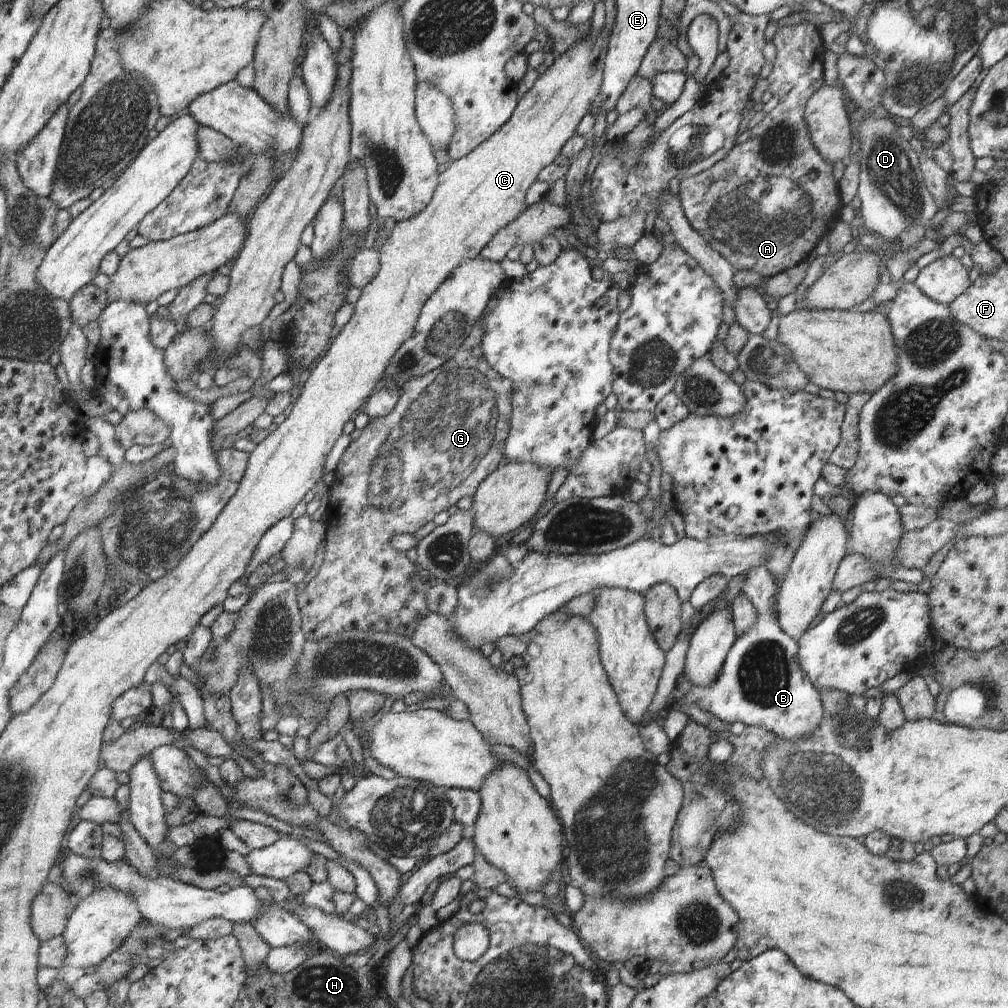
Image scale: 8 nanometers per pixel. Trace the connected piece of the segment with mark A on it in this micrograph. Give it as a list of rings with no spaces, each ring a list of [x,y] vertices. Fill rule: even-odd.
[[[801,23],[799,25],[789,25],[777,28],[773,39],[771,40],[776,46],[776,58],[773,62],[774,67],[772,73],[769,75],[769,90],[778,98],[777,106],[767,113],[756,126],[752,129],[751,137],[744,143],[736,144],[736,146],[728,153],[726,158],[723,158],[720,162],[714,165],[712,168],[694,175],[693,177],[683,178],[679,182],[679,188],[677,196],[681,202],[682,210],[688,219],[688,222],[692,225],[692,228],[700,234],[702,238],[716,251],[725,257],[728,262],[734,266],[735,270],[752,270],[758,272],[763,277],[780,274],[785,270],[794,268],[798,263],[806,260],[808,254],[816,247],[818,241],[822,239],[824,234],[830,232],[833,227],[832,222],[839,218],[840,210],[842,209],[841,200],[839,197],[838,183],[834,180],[832,172],[834,172],[833,166],[829,165],[823,156],[815,149],[815,146],[810,140],[806,121],[804,118],[804,109],[809,98],[824,85],[824,71],[823,71],[823,57],[826,51],[826,44],[821,38],[819,32],[819,24],[814,23]]]

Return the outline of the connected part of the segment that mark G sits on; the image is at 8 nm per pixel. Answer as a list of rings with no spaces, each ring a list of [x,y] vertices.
[[[483,314],[477,320],[477,323],[472,327],[470,334],[464,339],[462,346],[460,346],[454,358],[444,362],[439,369],[434,369],[422,376],[411,378],[408,382],[404,383],[399,388],[399,399],[392,412],[380,418],[372,417],[362,429],[361,436],[356,441],[352,441],[342,454],[337,464],[337,469],[334,471],[333,482],[329,486],[329,501],[327,502],[324,514],[327,526],[325,553],[319,564],[316,576],[305,584],[301,593],[297,594],[297,603],[301,612],[301,627],[308,641],[318,641],[321,637],[337,635],[339,632],[351,630],[394,633],[395,635],[410,639],[417,623],[431,613],[427,607],[426,600],[426,591],[431,582],[422,580],[419,575],[420,569],[409,560],[406,551],[399,551],[395,554],[391,550],[390,539],[395,534],[406,534],[406,532],[414,534],[424,524],[430,522],[430,520],[434,520],[434,516],[438,512],[448,510],[450,506],[456,505],[462,496],[474,496],[478,485],[506,460],[505,442],[511,425],[513,382],[496,372],[488,364],[484,354],[482,354],[481,338],[485,331],[485,326],[483,325],[484,318]]]

